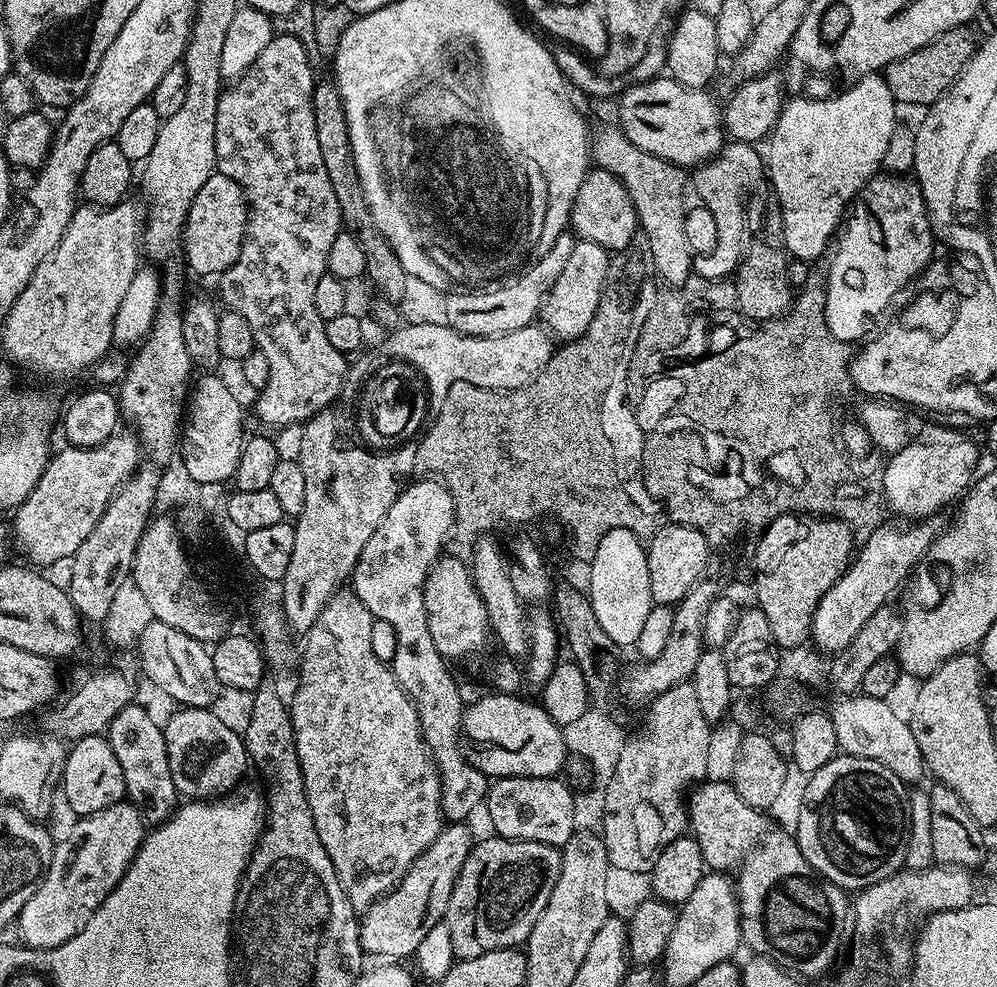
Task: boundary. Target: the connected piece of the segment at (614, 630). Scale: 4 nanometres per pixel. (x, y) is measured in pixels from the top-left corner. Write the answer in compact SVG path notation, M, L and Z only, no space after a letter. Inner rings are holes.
M625 528L610 530L598 542L598 550L590 562L590 568L590 599L602 630L606 630L606 634L619 646L635 645L638 633L646 622L646 614L650 614L654 606L650 594L648 553L641 537Z

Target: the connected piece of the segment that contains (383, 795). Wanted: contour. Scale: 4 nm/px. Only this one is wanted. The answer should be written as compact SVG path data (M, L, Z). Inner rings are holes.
M351 590L337 591L318 614L318 622L310 626L303 637L304 657L300 660L300 685L296 688L292 700L290 696L290 711L292 714L292 737L296 743L298 762L304 779L304 793L310 806L310 814L314 818L314 830L318 830L318 838L322 838L322 846L326 846L326 854L330 854L330 862L334 862L334 870L342 882L342 890L346 890L346 898L357 910L366 910L375 900L380 900L399 884L400 879L408 873L410 866L427 848L434 838L446 827L446 817L440 809L440 772L428 752L424 735L420 729L420 719L416 713L416 705L398 686L398 678L394 678L391 667L374 654L370 642L370 626L373 622L372 611L369 610L356 593Z

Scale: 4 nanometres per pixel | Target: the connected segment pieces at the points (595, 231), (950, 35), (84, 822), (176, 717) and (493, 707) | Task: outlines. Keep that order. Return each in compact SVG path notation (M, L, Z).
M593 167L584 175L582 186L578 186L570 228L579 239L598 242L598 246L607 248L609 253L615 254L621 248L627 248L633 240L637 239L638 221L634 202L630 202L630 194L626 194L626 186L622 186L622 182L614 178L614 174Z
M965 26L946 30L934 42L890 62L883 69L882 75L886 86L890 86L890 94L896 99L897 105L924 104L931 106L935 100L942 98L942 94L960 77L960 71L968 65L972 53L978 47L978 40L971 27Z
M130 802L112 804L93 816L77 819L75 823L68 837L53 847L50 870L30 902L26 902L20 911L18 923L27 947L37 950L57 948L74 938L114 886L118 886L146 835L145 821Z
M212 708L175 709L177 712L163 721L166 738L166 758L170 758L170 778L174 778L177 793L184 798L220 798L244 776L250 757L243 735L230 730Z
M493 691L492 696L484 696L467 705L460 723L464 756L478 770L482 770L489 778L502 776L525 776L526 778L559 777L564 763L570 757L570 749L564 740L564 730L551 720L550 714L539 703L531 704L523 700L523 695Z

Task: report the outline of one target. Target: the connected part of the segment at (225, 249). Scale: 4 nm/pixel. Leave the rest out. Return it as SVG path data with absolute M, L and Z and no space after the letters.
M213 172L206 182L202 182L202 190L194 194L194 202L190 202L188 217L184 223L182 237L182 260L187 271L196 276L219 277L221 272L234 266L238 254L242 250L242 242L248 225L248 200L244 196L244 188L234 182L234 178L226 178L226 174Z

